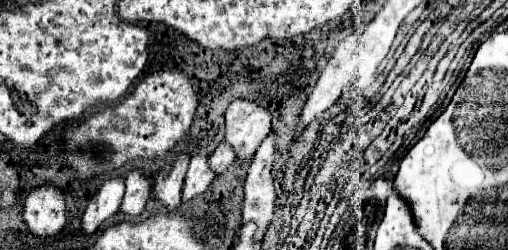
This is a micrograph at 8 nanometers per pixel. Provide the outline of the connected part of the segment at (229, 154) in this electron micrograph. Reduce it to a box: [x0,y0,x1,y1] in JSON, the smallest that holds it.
[211,143,235,173]

